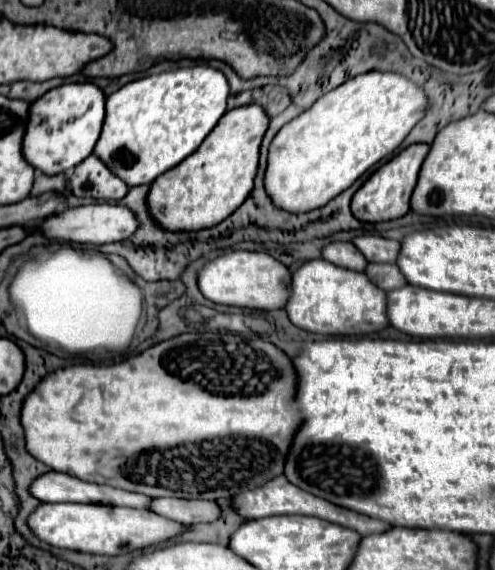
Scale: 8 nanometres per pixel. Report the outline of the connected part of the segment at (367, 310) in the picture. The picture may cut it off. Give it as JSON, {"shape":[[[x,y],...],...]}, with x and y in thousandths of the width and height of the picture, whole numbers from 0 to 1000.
{"shape":[[[622,456],[614,460],[594,481],[590,481],[590,505],[586,505],[586,523],[578,530],[578,547],[582,558],[594,572],[634,582],[634,586],[655,586],[655,589],[723,589],[723,586],[747,586],[764,582],[784,572],[780,561],[780,544],[776,544],[776,509],[756,502],[731,477],[715,474],[695,474],[687,467],[675,467],[659,456]]]}

